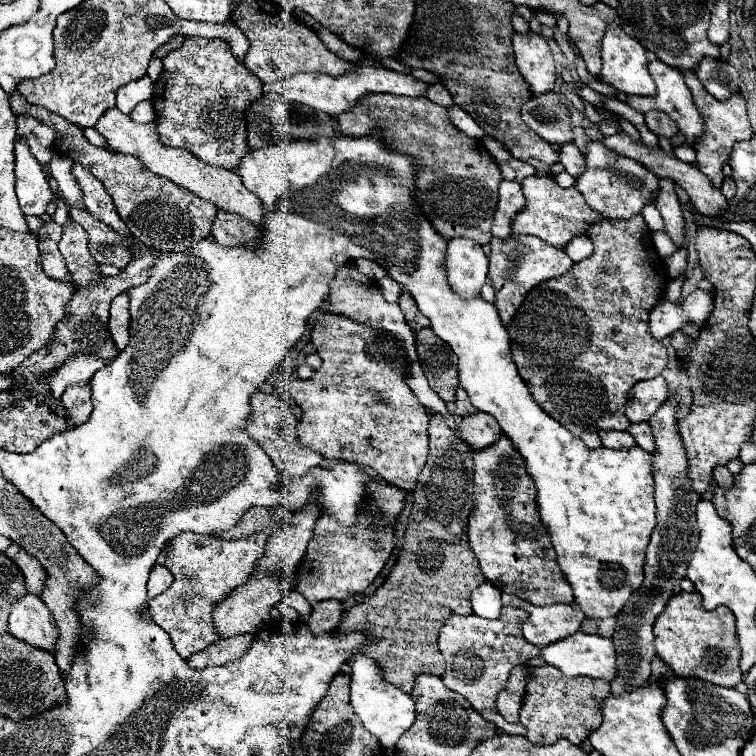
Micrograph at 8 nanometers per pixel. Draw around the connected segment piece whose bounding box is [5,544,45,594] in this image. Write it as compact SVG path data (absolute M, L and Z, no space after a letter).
M11 544L11 546L5 550L5 556L9 556L9 558L19 566L19 570L23 572L27 592L39 594L39 592L43 590L43 584L45 584L45 572L41 570L41 564L37 562L37 558L29 556L29 554L27 554L21 546L17 546L17 544Z

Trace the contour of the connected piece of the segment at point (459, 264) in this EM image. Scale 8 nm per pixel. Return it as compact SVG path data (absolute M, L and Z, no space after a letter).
M453 238L445 254L447 284L463 300L477 298L487 282L487 256L481 246L469 238Z

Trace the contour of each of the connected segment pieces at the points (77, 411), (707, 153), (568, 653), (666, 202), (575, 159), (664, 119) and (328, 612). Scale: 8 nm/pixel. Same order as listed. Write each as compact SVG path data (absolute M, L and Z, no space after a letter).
M73 384L71 388L67 388L61 396L63 406L67 408L67 416L69 416L69 424L71 426L79 426L83 424L91 410L91 386L89 384Z
M681 70L683 78L685 78L685 84L691 88L691 94L693 94L693 104L697 106L703 122L705 122L705 130L703 134L697 138L697 142L693 144L695 148L695 154L697 154L697 168L711 180L711 184L715 188L721 188L721 182L723 182L723 164L729 160L729 154L731 154L731 146L735 142L741 142L741 140L749 140L753 136L753 130L751 130L751 124L749 124L749 118L747 118L747 104L743 100L741 94L733 94L725 100L715 100L697 80L695 72L693 70Z
M577 632L543 648L539 654L565 676L589 676L607 681L617 674L615 646L611 638Z
M661 178L659 180L659 196L657 196L657 210L663 216L665 222L665 230L669 234L669 238L675 244L683 242L683 212L681 212L681 204L679 198L675 194L675 182L671 182L669 178Z
M561 144L561 150L559 150L559 162L565 166L565 170L577 178L583 170L585 170L585 158L583 154L579 152L579 148L575 144Z
M657 110L647 112L645 114L645 122L647 122L647 128L657 136L671 138L677 132L677 124L669 116L665 116L663 112L657 112Z
M323 600L323 602L313 606L313 612L311 612L309 620L307 620L307 626L311 628L313 634L331 632L333 628L337 628L343 612L345 612L343 602L339 602L339 600Z

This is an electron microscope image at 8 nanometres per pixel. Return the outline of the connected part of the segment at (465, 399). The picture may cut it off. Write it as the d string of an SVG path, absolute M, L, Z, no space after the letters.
M459 388L457 390L457 396L455 396L455 414L457 416L471 416L471 414L475 414L477 410L473 408L473 404L469 402L469 396L465 394L465 390L463 388Z

